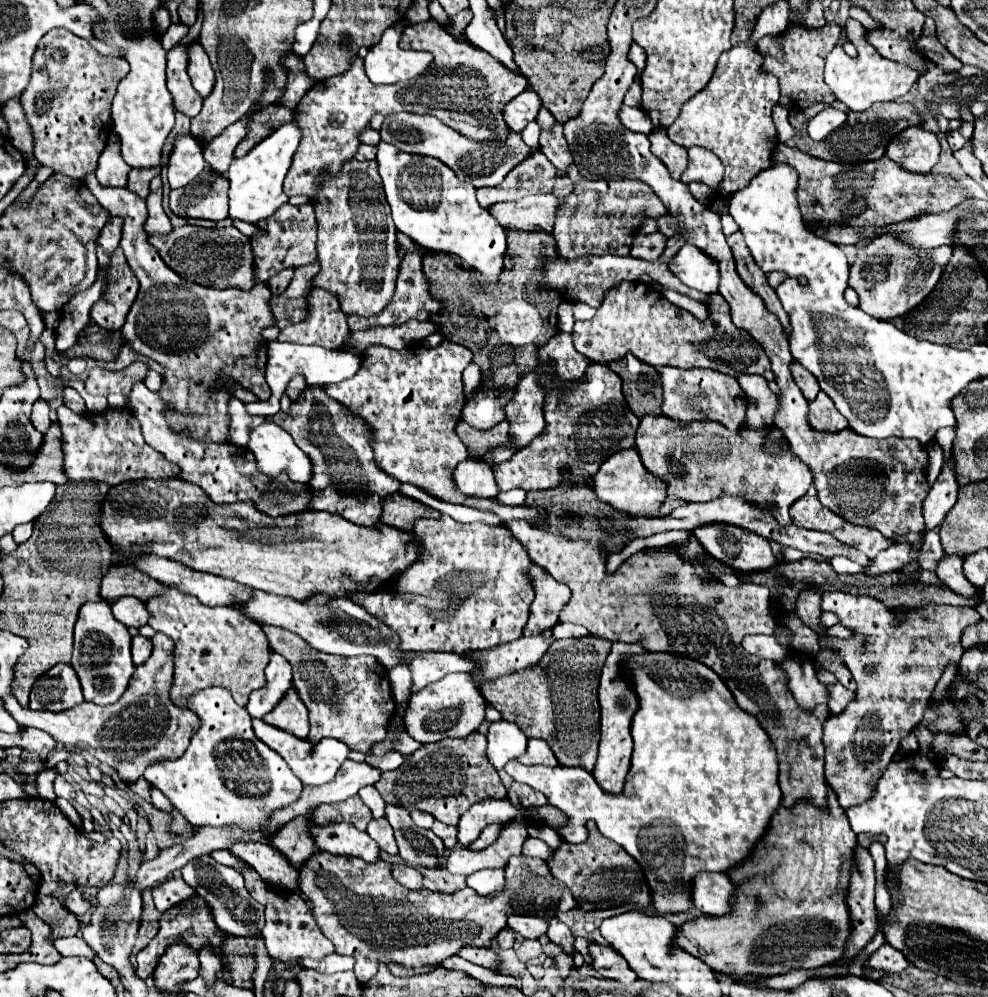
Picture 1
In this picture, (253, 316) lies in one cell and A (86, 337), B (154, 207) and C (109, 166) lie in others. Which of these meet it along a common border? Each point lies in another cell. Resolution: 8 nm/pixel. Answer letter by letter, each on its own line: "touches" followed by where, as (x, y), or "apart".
A: touches (121, 336)
B: touches (146, 218)
C: touches (106, 186)

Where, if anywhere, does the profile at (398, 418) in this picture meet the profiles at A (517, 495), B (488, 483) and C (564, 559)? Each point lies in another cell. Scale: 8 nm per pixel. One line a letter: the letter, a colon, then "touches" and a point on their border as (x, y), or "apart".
A: touches (506, 504)
B: touches (462, 492)
C: touches (518, 518)

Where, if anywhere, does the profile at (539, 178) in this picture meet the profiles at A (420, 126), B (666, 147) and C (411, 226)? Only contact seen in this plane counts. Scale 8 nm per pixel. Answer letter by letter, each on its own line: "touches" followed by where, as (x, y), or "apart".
A: touches (509, 172)
B: apart
C: touches (481, 205)

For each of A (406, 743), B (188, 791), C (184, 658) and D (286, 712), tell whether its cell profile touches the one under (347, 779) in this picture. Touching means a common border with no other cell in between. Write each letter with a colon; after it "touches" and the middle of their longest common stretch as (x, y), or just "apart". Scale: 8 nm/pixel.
A: apart
B: touches (279, 809)
C: apart
D: apart

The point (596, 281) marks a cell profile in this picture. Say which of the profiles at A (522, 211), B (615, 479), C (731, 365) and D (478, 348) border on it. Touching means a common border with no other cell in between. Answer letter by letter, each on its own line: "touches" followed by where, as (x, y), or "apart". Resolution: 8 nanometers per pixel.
A: apart
B: apart
C: touches (614, 286)
D: touches (547, 285)

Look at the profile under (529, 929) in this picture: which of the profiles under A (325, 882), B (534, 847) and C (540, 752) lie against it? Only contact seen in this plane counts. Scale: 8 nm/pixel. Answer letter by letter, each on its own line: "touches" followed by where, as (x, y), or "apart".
A: touches (523, 914)
B: apart
C: apart

